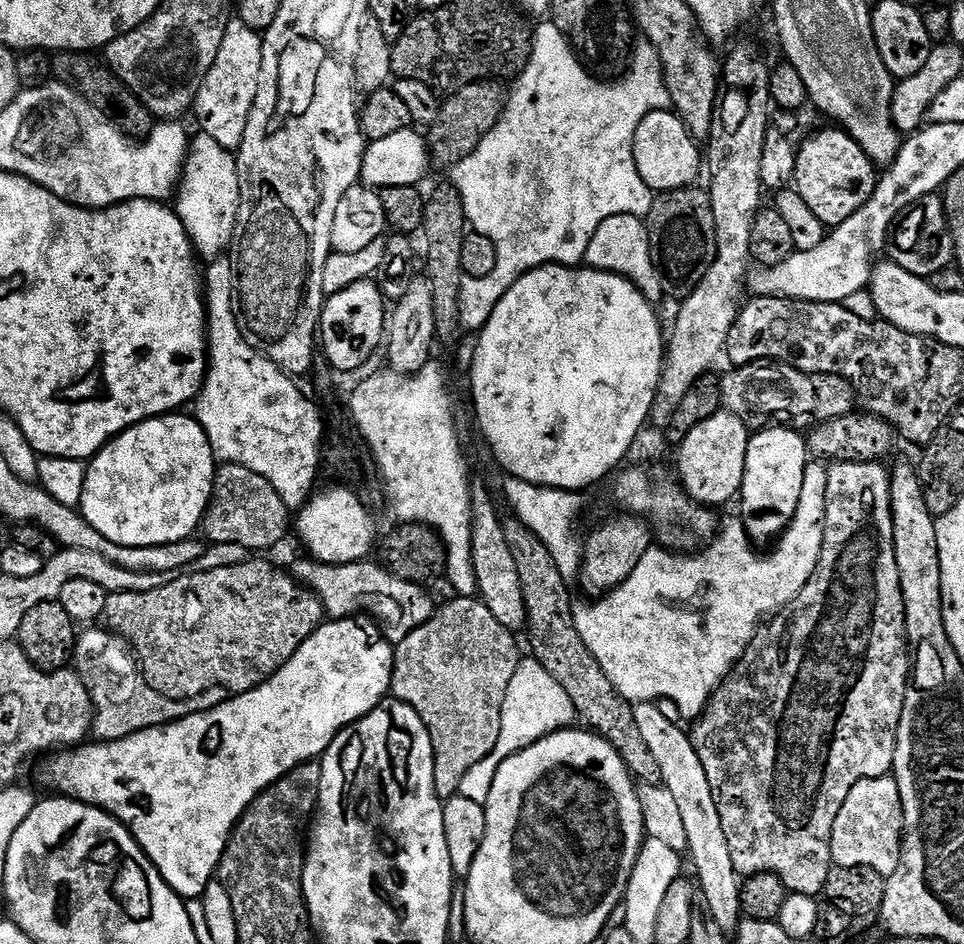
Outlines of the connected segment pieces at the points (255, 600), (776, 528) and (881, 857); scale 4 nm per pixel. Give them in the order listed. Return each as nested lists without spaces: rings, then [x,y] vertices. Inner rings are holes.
[[[250,558],[242,564],[225,563],[225,568],[216,568],[213,572],[200,572],[197,576],[192,576],[189,580],[176,578],[172,584],[162,587],[162,589],[150,590],[149,593],[118,593],[109,595],[108,605],[104,611],[103,619],[107,627],[116,636],[130,645],[131,651],[142,665],[143,673],[148,677],[149,683],[153,684],[158,691],[168,695],[172,699],[188,700],[203,694],[206,690],[213,690],[214,687],[227,688],[232,694],[249,692],[260,684],[267,682],[277,670],[280,669],[290,659],[295,652],[316,633],[322,621],[325,619],[324,604],[316,596],[316,593],[305,588],[299,583],[295,576],[284,572],[280,568],[275,568],[268,560],[256,560]]]
[[[768,428],[749,439],[744,484],[740,487],[739,499],[744,500],[745,517],[742,523],[747,535],[753,536],[753,541],[775,541],[791,525],[802,494],[804,469],[809,463],[807,439],[792,428]]]
[[[891,775],[860,780],[842,802],[832,827],[832,862],[835,867],[870,866],[885,878],[892,876],[900,865],[902,841],[905,839],[904,811],[898,782]]]

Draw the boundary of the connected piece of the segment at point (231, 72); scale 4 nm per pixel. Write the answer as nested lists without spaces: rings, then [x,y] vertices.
[[[239,18],[229,20],[218,58],[212,69],[204,75],[194,105],[194,116],[200,119],[204,127],[201,128],[203,135],[214,138],[218,146],[229,150],[238,150],[242,146],[242,138],[246,138],[246,122],[250,122],[250,110],[258,94],[263,57],[261,33],[244,25]]]

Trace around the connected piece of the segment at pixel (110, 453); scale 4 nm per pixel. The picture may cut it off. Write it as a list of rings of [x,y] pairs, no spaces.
[[[169,414],[156,416],[153,420],[143,420],[141,424],[127,428],[125,432],[115,436],[101,452],[92,457],[86,468],[86,482],[82,486],[82,498],[78,508],[84,520],[90,522],[90,526],[94,526],[94,530],[98,530],[98,534],[102,534],[102,538],[106,538],[118,546],[141,548],[142,546],[166,546],[174,542],[182,542],[197,535],[196,532],[204,523],[204,515],[208,512],[208,504],[212,501],[212,491],[216,485],[218,461],[210,442],[206,438],[206,430],[202,430],[202,426],[191,415],[180,415],[184,414]]]

